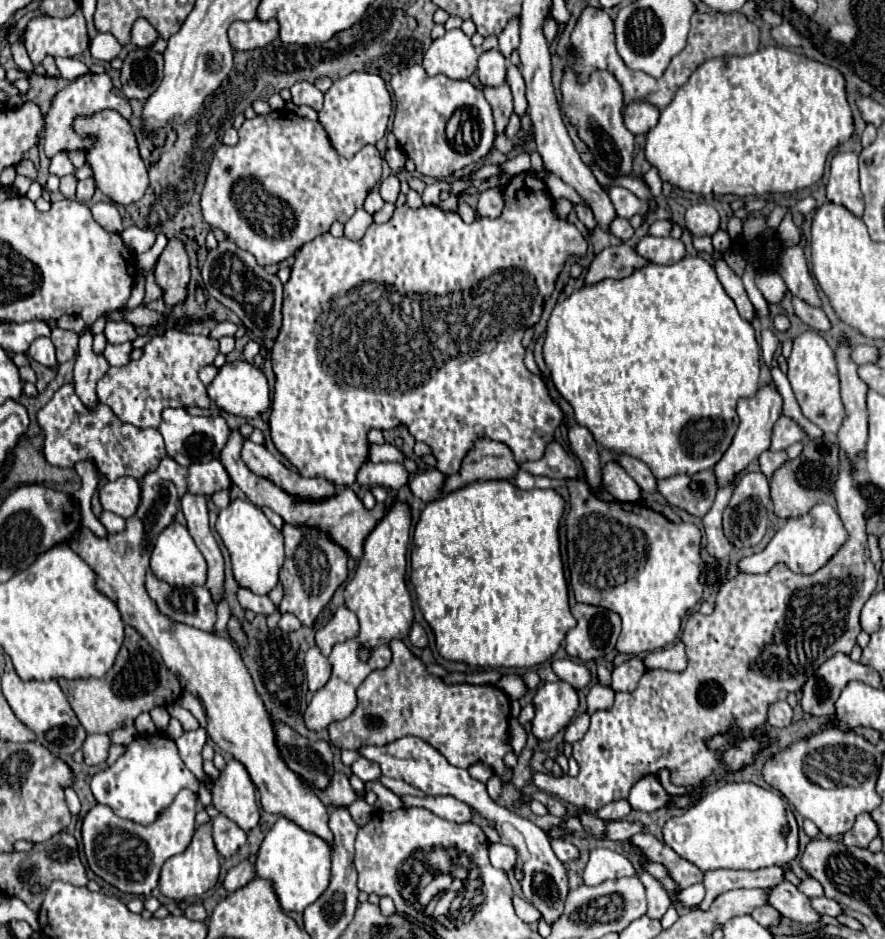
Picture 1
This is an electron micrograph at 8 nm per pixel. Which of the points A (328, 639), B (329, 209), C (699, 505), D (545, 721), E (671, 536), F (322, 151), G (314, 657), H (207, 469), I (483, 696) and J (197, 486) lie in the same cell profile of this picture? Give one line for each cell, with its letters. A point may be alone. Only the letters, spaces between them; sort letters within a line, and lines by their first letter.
A
B F
C
D
E
G
H J
I

